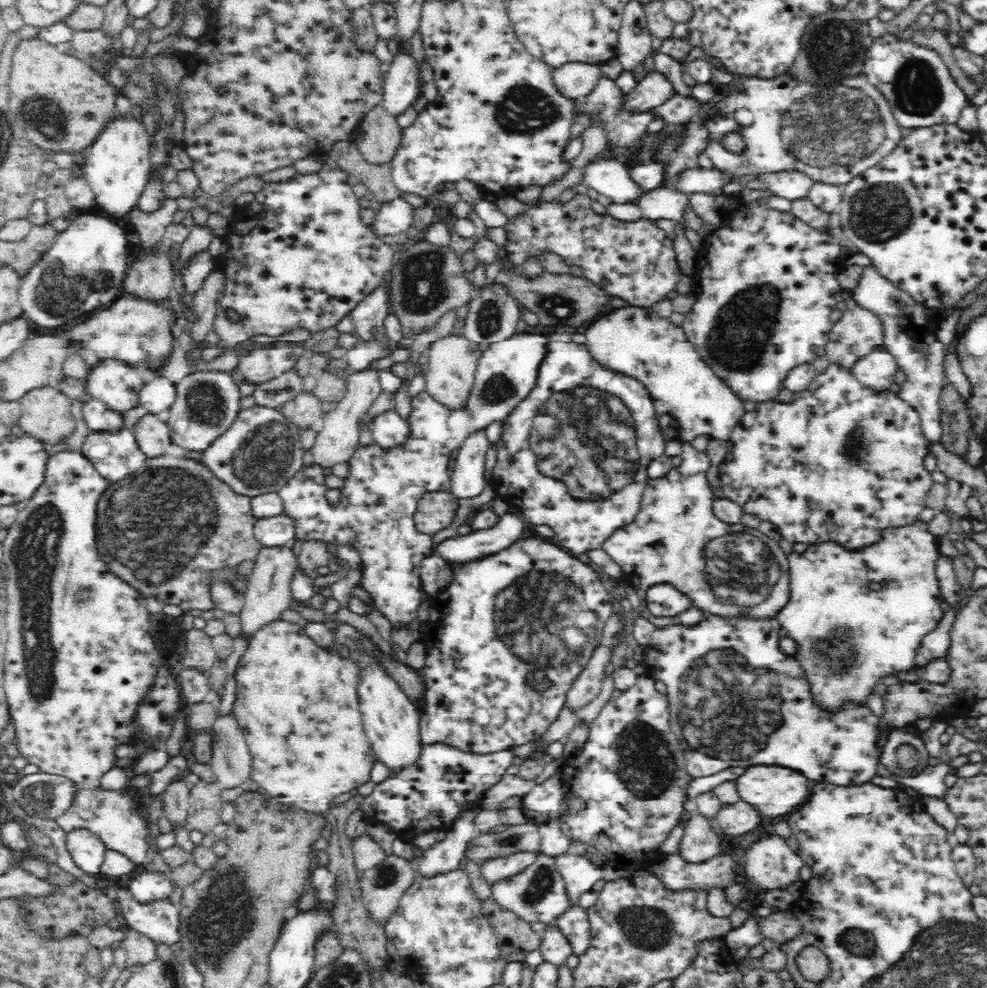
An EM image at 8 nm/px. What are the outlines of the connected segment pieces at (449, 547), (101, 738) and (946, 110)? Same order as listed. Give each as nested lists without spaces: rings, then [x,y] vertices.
[[[507,512],[496,526],[485,527],[466,535],[452,534],[436,544],[436,553],[448,563],[470,562],[485,555],[496,554],[524,538],[526,522],[518,514]]]
[[[64,450],[53,456],[49,456],[46,466],[46,480],[44,484],[34,493],[34,496],[28,500],[26,507],[19,510],[16,520],[12,526],[7,529],[8,534],[3,540],[3,562],[5,563],[5,583],[7,590],[5,623],[7,629],[7,645],[5,648],[4,659],[4,688],[6,688],[6,698],[8,698],[8,708],[10,720],[15,726],[15,740],[18,743],[19,754],[28,759],[28,764],[35,764],[42,772],[51,775],[60,775],[70,778],[76,784],[76,795],[72,800],[72,806],[66,810],[56,821],[65,833],[75,829],[86,828],[100,838],[100,841],[106,846],[107,850],[114,850],[124,854],[136,866],[146,861],[150,852],[150,845],[153,843],[150,836],[150,820],[144,816],[146,808],[143,800],[134,790],[128,787],[121,790],[107,788],[102,785],[103,774],[114,769],[116,756],[114,748],[120,744],[136,746],[145,746],[145,748],[156,748],[158,742],[147,738],[143,734],[142,723],[139,722],[139,706],[146,700],[151,692],[151,686],[155,685],[155,676],[159,668],[164,664],[163,658],[156,650],[152,638],[150,638],[150,614],[146,609],[146,598],[132,586],[128,586],[122,578],[114,576],[112,571],[108,570],[108,565],[100,559],[100,554],[96,550],[96,508],[98,498],[110,485],[109,481],[100,475],[91,459],[82,453],[82,451],[70,452]]]
[[[892,34],[873,39],[866,51],[863,70],[868,82],[886,97],[896,122],[904,128],[956,124],[960,112],[970,103],[940,55],[912,40],[899,41]]]

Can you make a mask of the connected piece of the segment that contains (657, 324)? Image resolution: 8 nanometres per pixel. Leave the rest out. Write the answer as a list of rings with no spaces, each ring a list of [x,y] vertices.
[[[629,304],[596,319],[584,332],[585,346],[592,358],[605,368],[632,374],[632,378],[644,382],[667,441],[677,439],[690,443],[696,436],[705,434],[728,442],[732,430],[745,415],[744,401],[700,360],[696,348],[686,340],[682,330],[669,318],[658,316],[649,308]]]

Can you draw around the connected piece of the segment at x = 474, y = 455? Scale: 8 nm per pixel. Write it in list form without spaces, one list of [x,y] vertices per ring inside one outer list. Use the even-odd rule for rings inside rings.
[[[480,428],[476,432],[470,432],[453,455],[456,466],[451,472],[449,490],[459,499],[480,495],[489,482],[485,479],[485,458],[490,442],[485,430],[486,428]]]

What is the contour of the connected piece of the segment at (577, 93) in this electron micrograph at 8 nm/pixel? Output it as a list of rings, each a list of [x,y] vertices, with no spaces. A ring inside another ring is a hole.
[[[566,63],[560,66],[559,69],[553,69],[553,83],[556,85],[558,91],[562,96],[578,100],[590,94],[592,89],[598,84],[598,81],[604,76],[600,71],[601,63],[588,64],[588,63]]]

